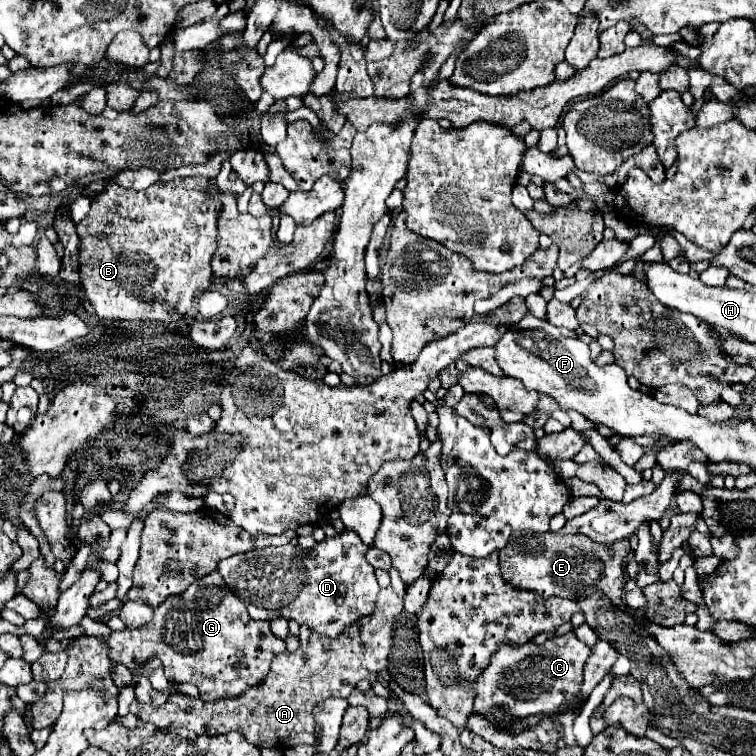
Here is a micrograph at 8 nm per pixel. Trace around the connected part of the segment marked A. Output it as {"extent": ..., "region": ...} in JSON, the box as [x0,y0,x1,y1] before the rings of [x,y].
{"extent":[139,586,403,752],"region":[[[387,586],[379,592],[377,608],[371,616],[351,624],[337,640],[313,632],[307,650],[275,656],[267,678],[245,694],[217,702],[203,702],[201,698],[177,694],[159,708],[141,704],[139,718],[159,728],[187,728],[197,736],[237,730],[257,748],[279,748],[281,752],[299,744],[315,744],[315,720],[311,710],[329,697],[347,698],[359,680],[375,682],[387,672],[393,630],[401,612],[403,596],[399,596],[393,586]]]}

